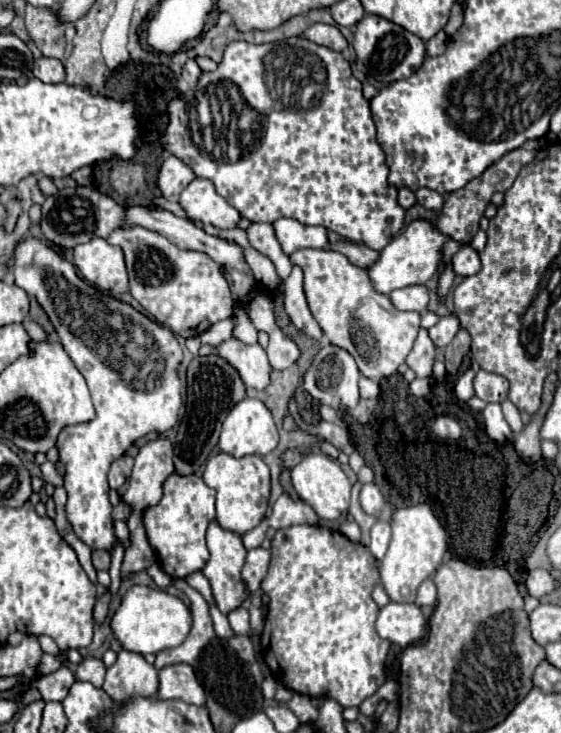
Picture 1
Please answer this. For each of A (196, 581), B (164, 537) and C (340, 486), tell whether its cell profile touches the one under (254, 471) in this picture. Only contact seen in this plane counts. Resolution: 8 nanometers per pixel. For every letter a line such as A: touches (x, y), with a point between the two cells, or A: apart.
A: apart
B: touches (214, 495)
C: apart

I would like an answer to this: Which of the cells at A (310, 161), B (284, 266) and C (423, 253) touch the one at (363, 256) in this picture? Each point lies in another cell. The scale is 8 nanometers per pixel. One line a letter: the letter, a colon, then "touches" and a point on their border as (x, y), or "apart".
A: touches (362, 243)
B: apart
C: touches (375, 262)

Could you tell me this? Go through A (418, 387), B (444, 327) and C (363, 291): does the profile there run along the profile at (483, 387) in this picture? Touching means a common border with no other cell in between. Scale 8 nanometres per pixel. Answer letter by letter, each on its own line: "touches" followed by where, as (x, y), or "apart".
A: apart
B: apart
C: apart

